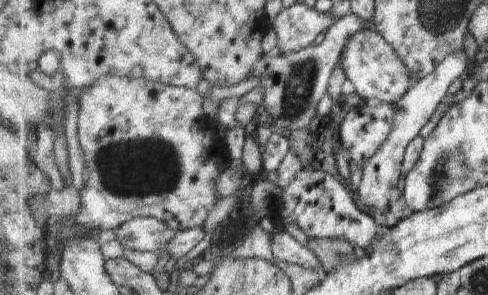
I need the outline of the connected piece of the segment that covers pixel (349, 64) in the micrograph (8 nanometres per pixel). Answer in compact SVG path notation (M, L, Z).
M372 25L350 38L340 65L346 70L356 92L365 100L379 98L382 102L397 104L415 86L414 72L410 66L407 66L398 50Z

